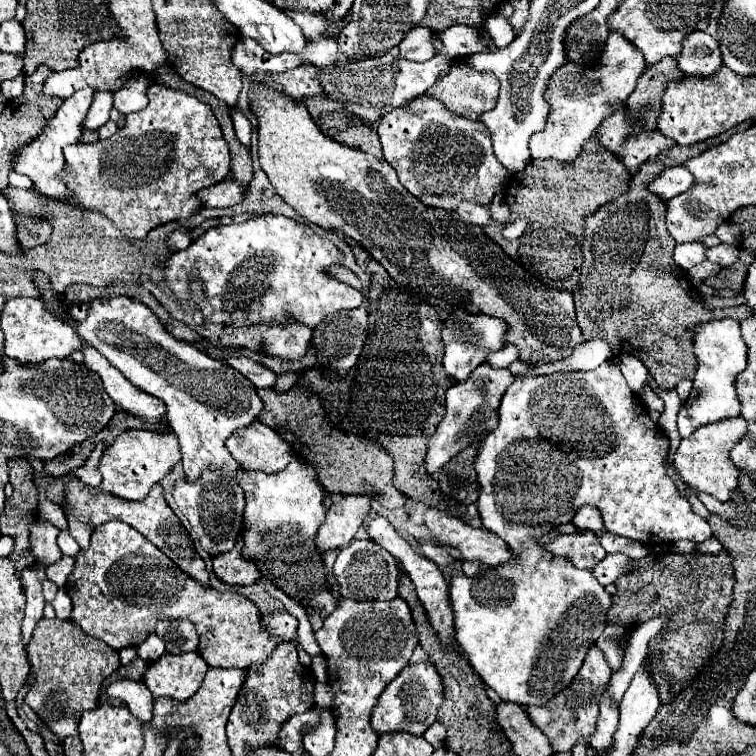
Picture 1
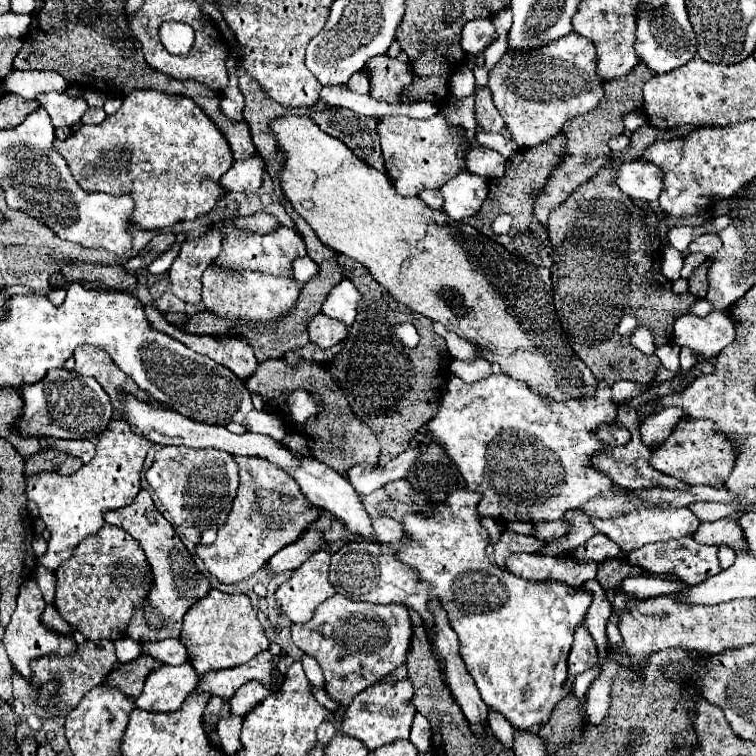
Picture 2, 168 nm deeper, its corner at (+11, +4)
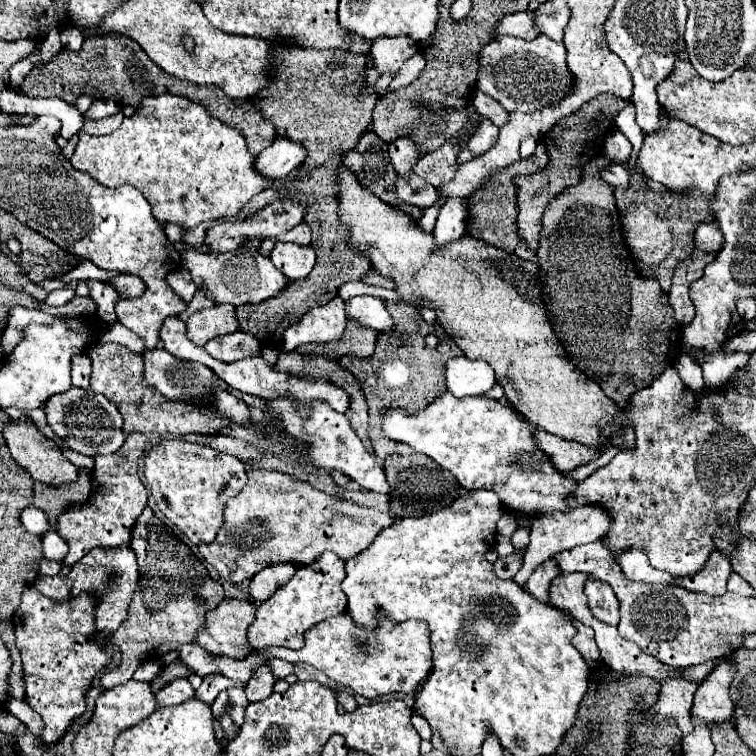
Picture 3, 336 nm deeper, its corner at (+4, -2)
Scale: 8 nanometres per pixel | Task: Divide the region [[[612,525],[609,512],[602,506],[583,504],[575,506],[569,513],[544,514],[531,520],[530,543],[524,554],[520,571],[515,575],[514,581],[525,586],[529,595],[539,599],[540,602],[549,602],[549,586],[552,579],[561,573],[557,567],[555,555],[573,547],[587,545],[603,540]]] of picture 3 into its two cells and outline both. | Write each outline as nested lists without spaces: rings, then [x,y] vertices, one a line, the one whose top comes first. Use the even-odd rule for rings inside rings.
[[[596,503],[575,506],[569,513],[544,514],[535,517],[531,520],[529,547],[524,554],[520,571],[513,580],[518,585],[525,586],[530,574],[540,566],[540,563],[567,549],[603,540],[611,525],[612,518],[609,516],[609,512],[604,507],[597,506]]]
[[[555,556],[540,563],[525,583],[529,595],[539,599],[540,602],[549,602],[549,586],[552,579],[561,573],[557,567]]]

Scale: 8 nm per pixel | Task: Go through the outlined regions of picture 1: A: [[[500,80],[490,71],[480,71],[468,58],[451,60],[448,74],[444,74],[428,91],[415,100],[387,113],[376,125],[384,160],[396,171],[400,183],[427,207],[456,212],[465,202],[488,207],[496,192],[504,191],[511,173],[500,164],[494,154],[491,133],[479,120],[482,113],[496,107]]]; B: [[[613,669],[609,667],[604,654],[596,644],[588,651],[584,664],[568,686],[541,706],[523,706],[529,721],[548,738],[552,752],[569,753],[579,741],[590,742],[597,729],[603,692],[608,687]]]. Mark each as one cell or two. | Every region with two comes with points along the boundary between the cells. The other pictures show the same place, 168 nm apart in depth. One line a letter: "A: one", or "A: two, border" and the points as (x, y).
A: two, border (423, 96), (435, 98), (449, 112), (458, 116), (478, 120)
B: one

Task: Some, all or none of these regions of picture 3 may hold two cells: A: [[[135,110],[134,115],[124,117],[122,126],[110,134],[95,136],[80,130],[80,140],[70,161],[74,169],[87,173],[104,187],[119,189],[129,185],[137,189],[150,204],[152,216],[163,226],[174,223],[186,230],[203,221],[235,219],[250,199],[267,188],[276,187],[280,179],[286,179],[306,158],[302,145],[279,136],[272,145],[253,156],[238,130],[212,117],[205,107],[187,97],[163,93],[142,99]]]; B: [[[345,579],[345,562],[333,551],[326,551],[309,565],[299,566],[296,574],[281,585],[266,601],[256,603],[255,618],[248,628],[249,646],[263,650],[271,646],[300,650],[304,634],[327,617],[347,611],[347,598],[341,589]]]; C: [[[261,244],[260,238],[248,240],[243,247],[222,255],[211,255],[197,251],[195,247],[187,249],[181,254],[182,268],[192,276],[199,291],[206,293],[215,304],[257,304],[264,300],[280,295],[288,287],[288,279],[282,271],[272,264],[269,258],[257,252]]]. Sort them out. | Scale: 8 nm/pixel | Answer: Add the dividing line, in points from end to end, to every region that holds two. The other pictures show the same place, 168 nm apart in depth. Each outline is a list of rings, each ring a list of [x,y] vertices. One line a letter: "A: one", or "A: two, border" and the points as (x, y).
A: two, border (255, 156), (252, 163), (253, 167), (272, 185)
B: one
C: one

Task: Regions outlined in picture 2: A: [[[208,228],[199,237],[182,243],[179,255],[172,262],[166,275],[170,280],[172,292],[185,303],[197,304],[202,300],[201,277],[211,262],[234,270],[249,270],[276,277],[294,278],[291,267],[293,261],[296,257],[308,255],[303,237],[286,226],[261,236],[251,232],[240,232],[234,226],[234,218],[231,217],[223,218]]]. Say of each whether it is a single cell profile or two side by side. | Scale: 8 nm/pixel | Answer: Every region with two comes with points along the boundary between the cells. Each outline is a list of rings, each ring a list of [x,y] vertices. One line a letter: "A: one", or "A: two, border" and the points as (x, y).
A: two, border (215, 225), (223, 232), (223, 241), (219, 255), (212, 261)

